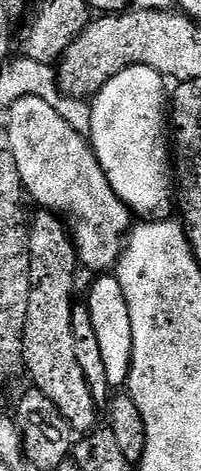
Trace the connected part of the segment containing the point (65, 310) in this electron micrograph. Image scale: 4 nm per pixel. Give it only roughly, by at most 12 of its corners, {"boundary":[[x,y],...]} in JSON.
{"boundary":[[63,217],[28,224],[30,297],[25,375],[41,395],[68,400],[74,279],[80,271]]}

